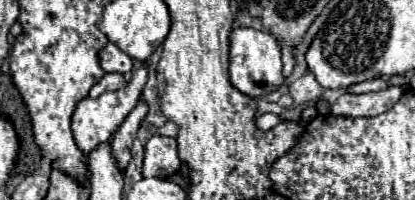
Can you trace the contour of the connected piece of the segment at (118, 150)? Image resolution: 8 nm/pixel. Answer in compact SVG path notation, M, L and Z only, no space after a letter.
M138 101L138 105L130 111L130 115L124 119L124 123L120 125L120 129L116 131L114 139L112 139L112 157L116 159L116 165L120 171L124 171L130 163L130 149L132 149L132 141L134 135L140 127L140 121L146 117L148 113L148 105L144 101Z

